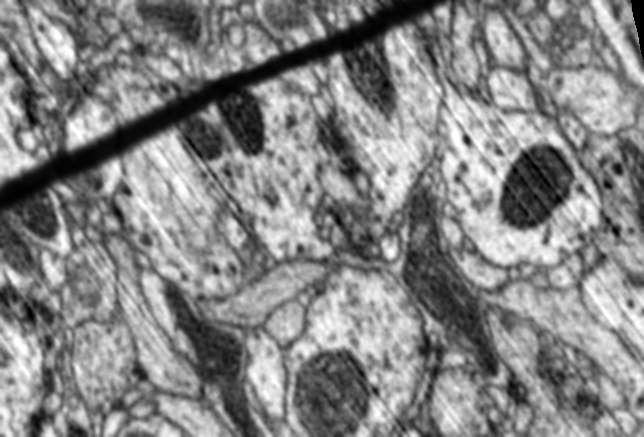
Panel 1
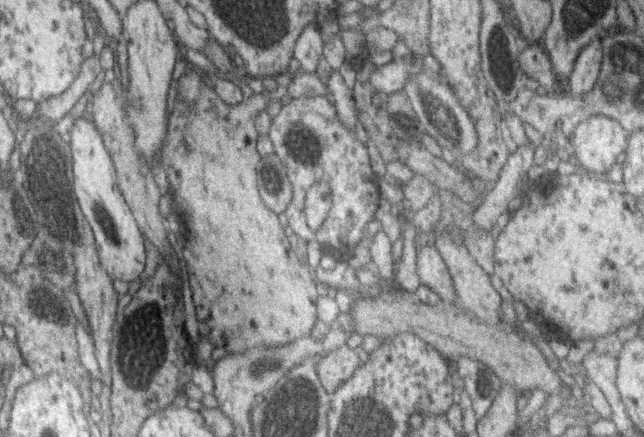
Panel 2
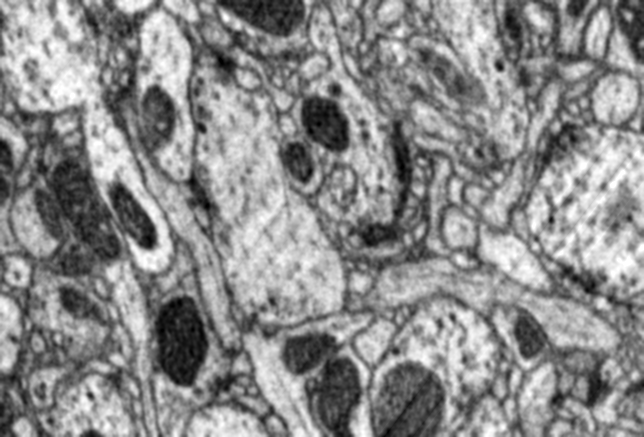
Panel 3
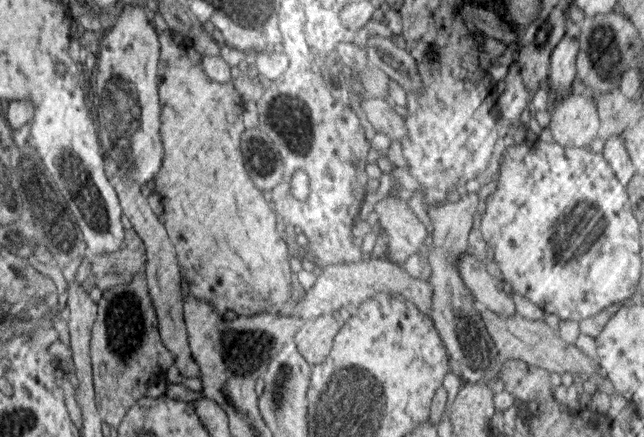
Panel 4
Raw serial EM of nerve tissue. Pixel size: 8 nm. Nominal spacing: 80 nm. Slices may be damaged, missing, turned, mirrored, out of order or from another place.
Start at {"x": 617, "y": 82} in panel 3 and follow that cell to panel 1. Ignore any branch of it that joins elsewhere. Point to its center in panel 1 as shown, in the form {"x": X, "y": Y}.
{"x": 511, "y": 90}

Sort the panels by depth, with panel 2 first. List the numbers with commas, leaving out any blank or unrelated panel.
2, 3, 4, 1

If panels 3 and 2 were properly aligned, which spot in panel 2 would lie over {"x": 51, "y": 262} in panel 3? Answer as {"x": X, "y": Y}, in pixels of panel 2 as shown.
{"x": 16, "y": 253}

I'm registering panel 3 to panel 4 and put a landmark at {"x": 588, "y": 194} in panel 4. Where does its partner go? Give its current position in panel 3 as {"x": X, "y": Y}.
{"x": 628, "y": 172}

